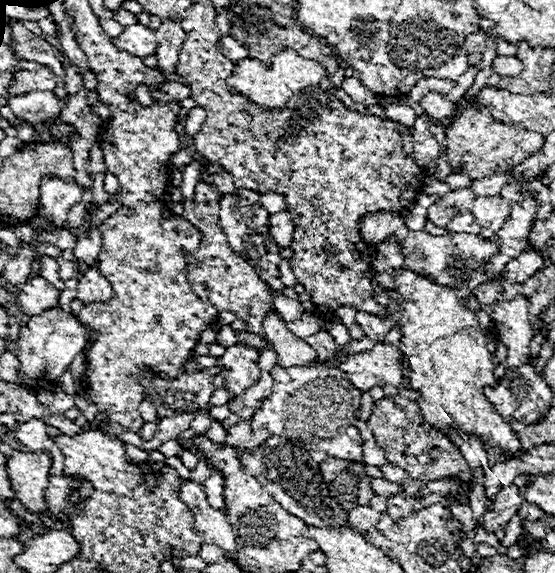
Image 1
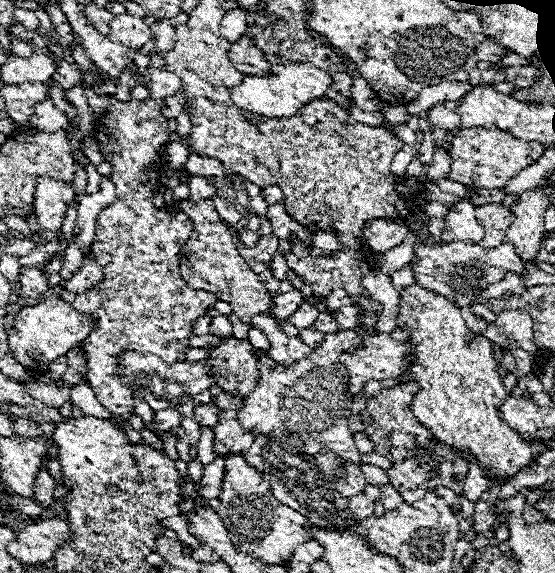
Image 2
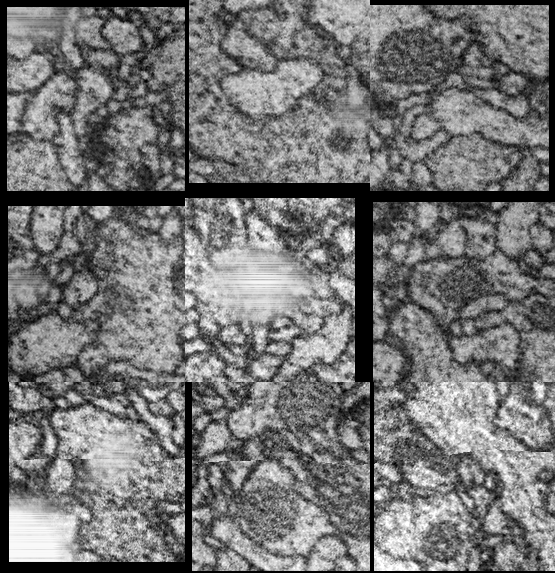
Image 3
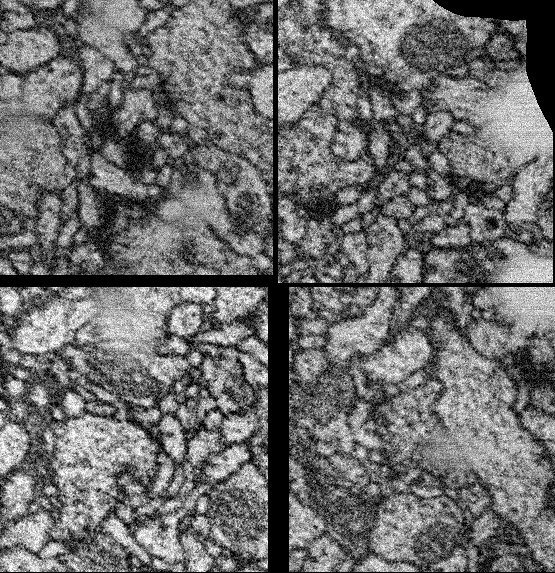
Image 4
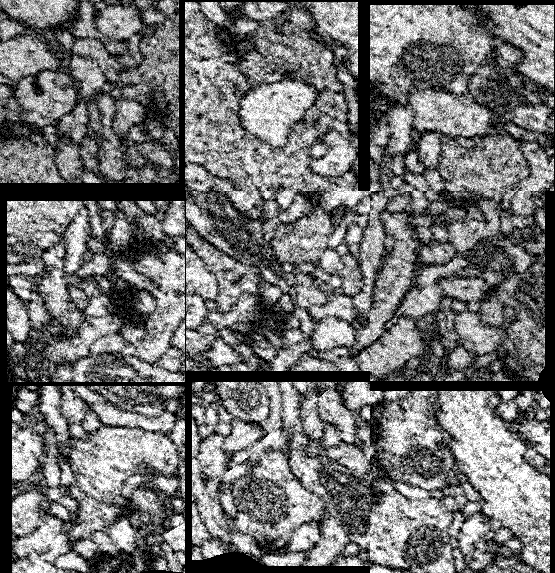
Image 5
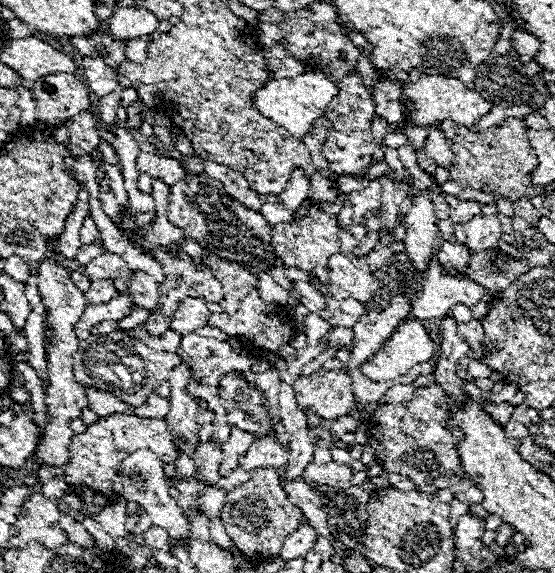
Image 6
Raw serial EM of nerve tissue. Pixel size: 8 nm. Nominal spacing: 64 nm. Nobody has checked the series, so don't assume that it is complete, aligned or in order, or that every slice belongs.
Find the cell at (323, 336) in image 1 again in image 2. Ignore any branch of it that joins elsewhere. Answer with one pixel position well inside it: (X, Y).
(313, 338)

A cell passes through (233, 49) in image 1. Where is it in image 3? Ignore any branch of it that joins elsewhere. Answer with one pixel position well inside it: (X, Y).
(253, 54)

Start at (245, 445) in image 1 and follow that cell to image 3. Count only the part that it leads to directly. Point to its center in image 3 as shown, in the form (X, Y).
(215, 439)

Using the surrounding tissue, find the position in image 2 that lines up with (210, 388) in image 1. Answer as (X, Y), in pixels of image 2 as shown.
(204, 379)

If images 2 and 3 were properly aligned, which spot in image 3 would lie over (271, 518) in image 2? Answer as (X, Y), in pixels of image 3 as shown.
(291, 514)

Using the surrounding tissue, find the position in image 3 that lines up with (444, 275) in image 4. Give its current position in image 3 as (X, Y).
(436, 291)

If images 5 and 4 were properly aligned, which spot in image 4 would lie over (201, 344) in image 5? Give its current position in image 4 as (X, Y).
(197, 347)

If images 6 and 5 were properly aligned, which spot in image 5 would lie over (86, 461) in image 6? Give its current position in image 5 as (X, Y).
(91, 471)

